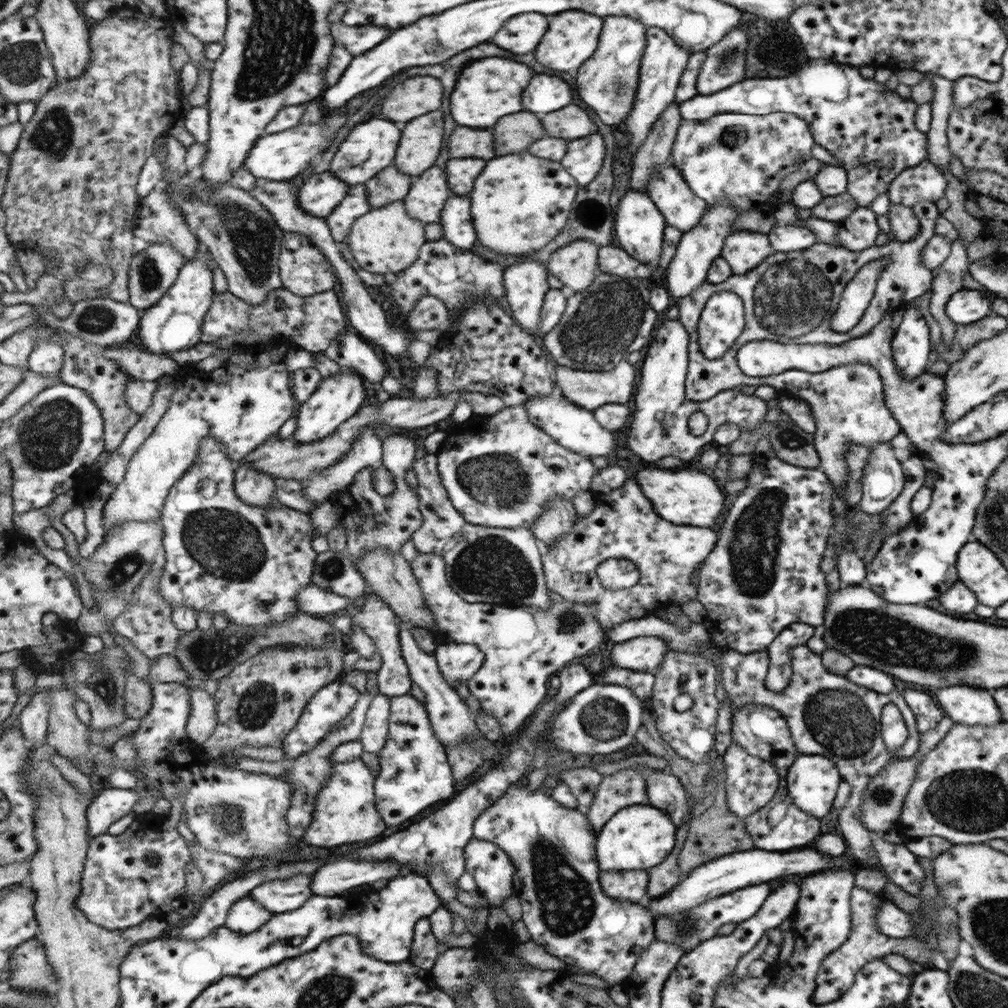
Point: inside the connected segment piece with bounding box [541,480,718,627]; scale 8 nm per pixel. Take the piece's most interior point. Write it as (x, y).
(622, 525)

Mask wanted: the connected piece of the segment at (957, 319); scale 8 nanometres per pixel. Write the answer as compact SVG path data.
M958 290L945 303L945 316L958 325L967 325L983 319L991 313L993 296L990 294L989 297L985 297L977 290Z

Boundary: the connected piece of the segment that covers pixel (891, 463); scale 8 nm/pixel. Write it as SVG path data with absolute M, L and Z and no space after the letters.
M889 441L869 447L867 466L860 474L861 496L856 505L868 515L879 514L901 492L905 482Z

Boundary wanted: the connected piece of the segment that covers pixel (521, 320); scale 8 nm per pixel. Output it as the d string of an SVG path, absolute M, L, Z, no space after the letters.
M525 260L506 268L506 305L513 311L512 317L531 336L540 341L543 333L539 331L539 311L545 302L547 285L546 265L537 260Z

